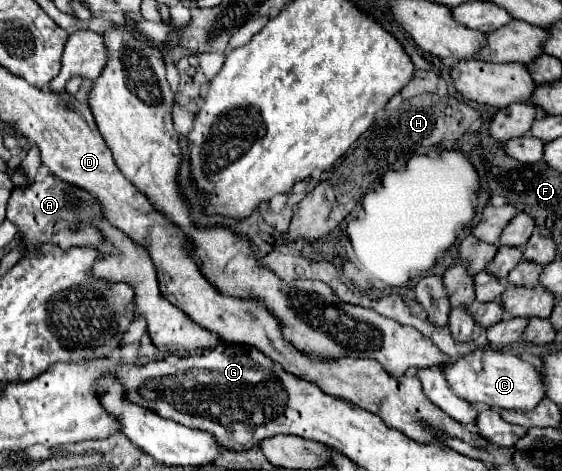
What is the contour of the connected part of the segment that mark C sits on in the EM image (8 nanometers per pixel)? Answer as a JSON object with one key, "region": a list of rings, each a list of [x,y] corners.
{"region":[[[484,347],[480,351],[474,351],[472,355],[460,357],[456,363],[450,363],[442,371],[452,391],[456,391],[460,399],[466,399],[470,403],[484,403],[492,409],[532,411],[544,399],[542,373],[510,351],[492,351]]]}

